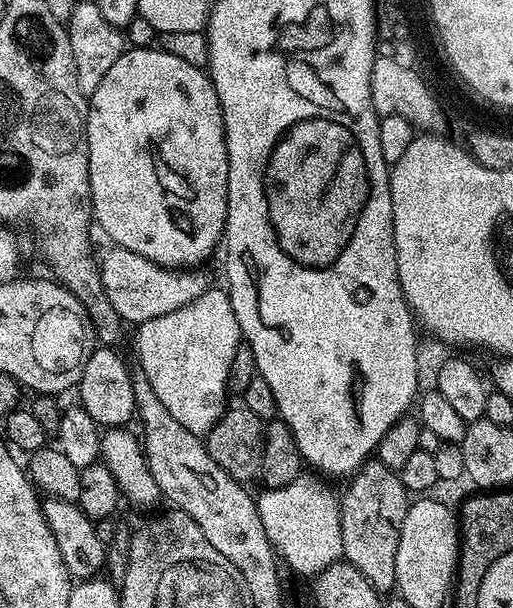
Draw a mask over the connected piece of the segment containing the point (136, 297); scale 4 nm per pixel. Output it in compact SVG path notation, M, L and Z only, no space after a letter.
M115 246L109 249L98 260L102 286L114 310L118 310L129 325L139 326L142 322L162 318L162 314L174 314L174 310L186 306L186 302L194 302L194 298L198 298L198 294L210 286L207 274L200 272L204 270L163 268L161 264L150 262L150 258L142 258L142 254L134 254L134 250Z

